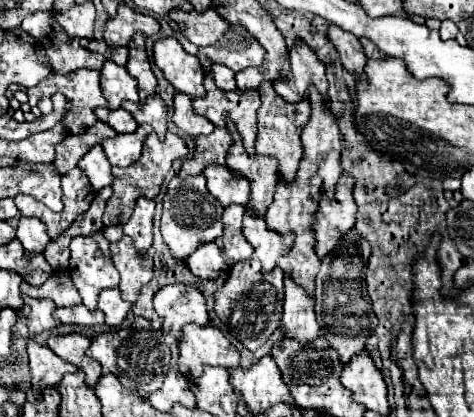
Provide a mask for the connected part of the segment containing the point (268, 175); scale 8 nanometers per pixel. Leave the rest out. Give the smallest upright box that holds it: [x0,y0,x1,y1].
[227,126,277,218]

